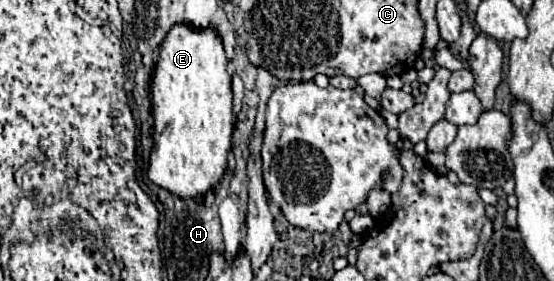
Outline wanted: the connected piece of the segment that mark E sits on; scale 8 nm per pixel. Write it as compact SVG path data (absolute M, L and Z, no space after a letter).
M176 25L162 41L152 81L154 147L148 177L180 199L200 199L222 181L232 149L232 89L220 37L212 29Z

